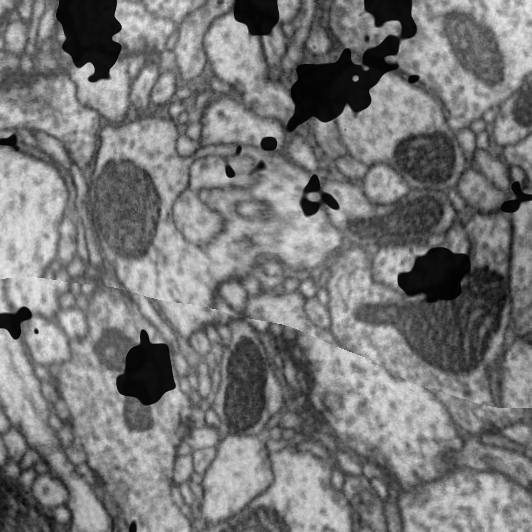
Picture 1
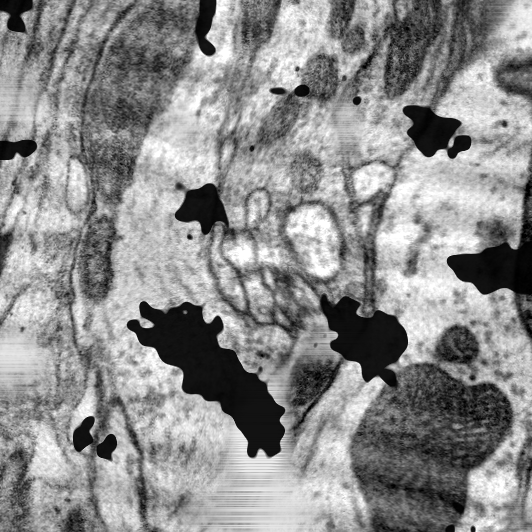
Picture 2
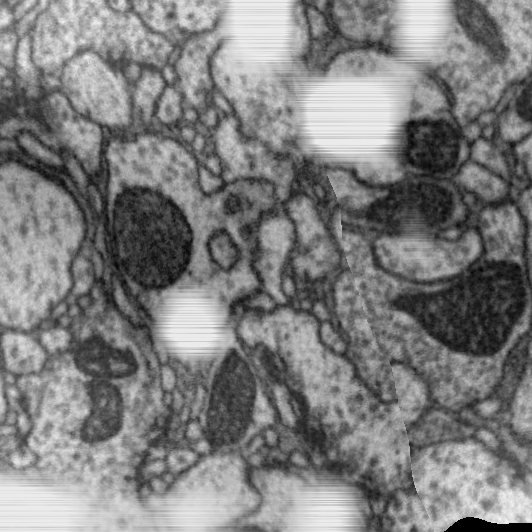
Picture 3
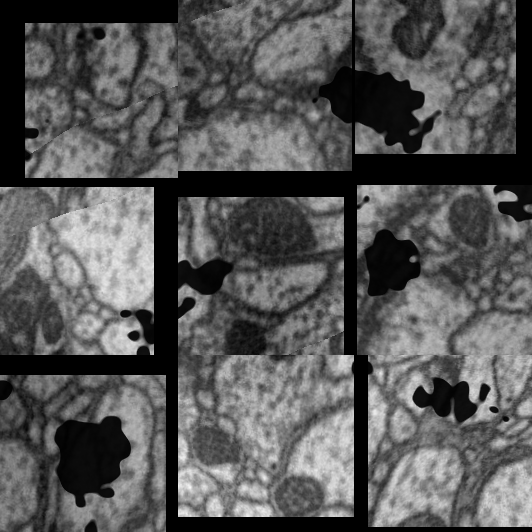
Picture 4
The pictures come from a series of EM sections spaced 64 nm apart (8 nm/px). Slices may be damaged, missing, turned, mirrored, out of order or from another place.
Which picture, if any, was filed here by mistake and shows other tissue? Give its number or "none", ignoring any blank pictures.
2

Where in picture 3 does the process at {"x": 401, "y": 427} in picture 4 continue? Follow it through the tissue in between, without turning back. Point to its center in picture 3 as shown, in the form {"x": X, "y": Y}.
{"x": 169, "y": 110}

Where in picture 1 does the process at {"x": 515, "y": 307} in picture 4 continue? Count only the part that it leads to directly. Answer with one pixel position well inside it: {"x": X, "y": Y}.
{"x": 201, "y": 458}

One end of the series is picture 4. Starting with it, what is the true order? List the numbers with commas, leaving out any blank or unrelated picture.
4, 3, 1

